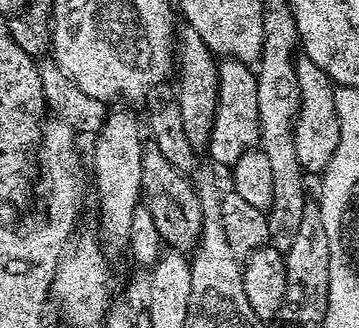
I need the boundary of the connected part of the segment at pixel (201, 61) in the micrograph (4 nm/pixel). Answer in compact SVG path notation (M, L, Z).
M185 25L176 31L176 80L178 96L176 102L180 109L180 118L184 120L184 133L195 152L202 153L210 146L212 121L216 117L218 104L218 63L213 51L204 45L200 33Z

